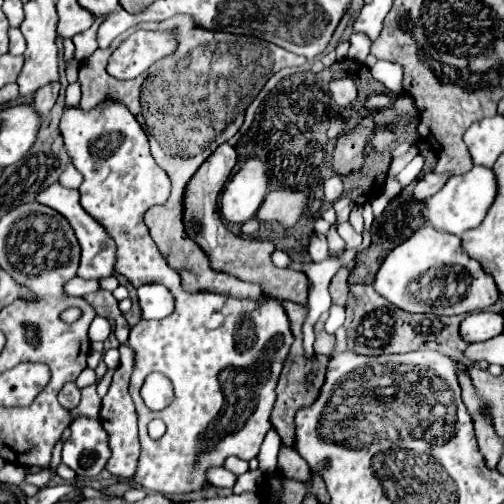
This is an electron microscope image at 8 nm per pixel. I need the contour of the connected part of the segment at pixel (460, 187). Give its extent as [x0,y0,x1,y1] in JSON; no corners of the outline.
[422,167,496,235]

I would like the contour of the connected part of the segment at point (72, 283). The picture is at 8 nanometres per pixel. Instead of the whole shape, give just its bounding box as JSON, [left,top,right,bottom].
[64,277,98,297]

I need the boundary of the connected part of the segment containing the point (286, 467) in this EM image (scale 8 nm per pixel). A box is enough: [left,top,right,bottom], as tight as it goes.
[278,445,310,483]

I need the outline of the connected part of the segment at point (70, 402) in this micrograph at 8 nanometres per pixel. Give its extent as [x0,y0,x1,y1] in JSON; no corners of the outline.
[57,382,80,410]

